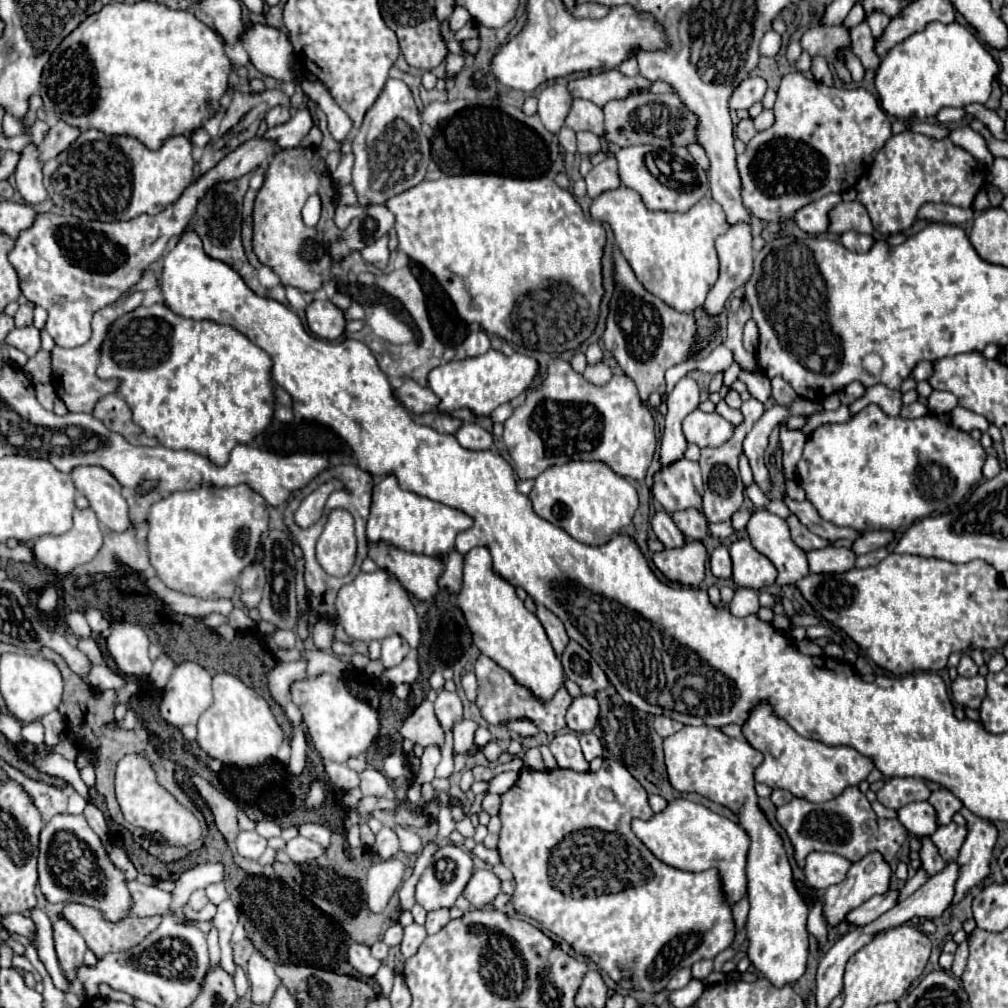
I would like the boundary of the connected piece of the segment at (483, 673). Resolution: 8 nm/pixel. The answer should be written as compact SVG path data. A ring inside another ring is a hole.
M479 656L477 664L475 664L475 674L477 674L477 706L483 714L483 718L491 724L501 724L503 718L531 718L531 722L535 722L535 726L539 726L539 730L547 732L547 734L555 734L559 730L563 730L565 724L565 712L567 706L571 706L571 696L567 692L567 688L557 690L555 698L551 702L543 702L539 698L535 698L525 686L519 686L511 674L507 674L501 666L497 666L491 658L487 656Z

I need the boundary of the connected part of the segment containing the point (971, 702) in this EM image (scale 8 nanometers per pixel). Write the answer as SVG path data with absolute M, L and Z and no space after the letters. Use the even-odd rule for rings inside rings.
M981 674L973 676L973 678L963 678L957 676L951 682L951 694L955 698L955 702L969 706L969 708L979 708L983 702L983 694L985 694L985 678Z

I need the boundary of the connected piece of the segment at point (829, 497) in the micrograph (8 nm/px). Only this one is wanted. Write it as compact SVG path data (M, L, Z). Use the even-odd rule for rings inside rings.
M869 404L847 422L819 426L807 436L803 456L797 464L797 482L819 516L835 526L849 526L865 532L897 530L933 512L947 512L965 502L971 488L983 476L983 462L985 450L981 442L973 440L967 432L951 428L943 418L927 414L923 418L905 420L901 416L887 416L877 404Z

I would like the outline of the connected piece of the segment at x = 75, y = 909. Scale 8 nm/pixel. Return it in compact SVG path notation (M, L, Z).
M65 904L65 908L61 910L61 916L85 938L87 948L97 958L103 958L109 952L125 952L129 948L135 948L161 922L161 918L137 918L137 916L127 918L127 922L115 922L115 924L113 922L103 922L103 916L99 914L99 910L91 910L91 906L79 906L79 904Z

